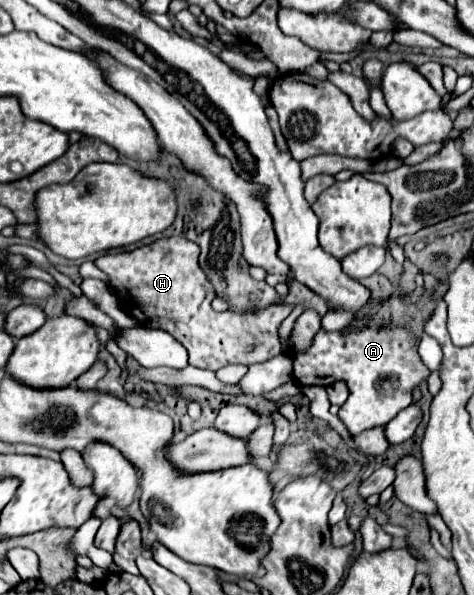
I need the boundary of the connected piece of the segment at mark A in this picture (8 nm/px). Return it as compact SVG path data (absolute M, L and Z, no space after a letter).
M394 322L378 328L366 326L338 332L320 328L306 350L294 350L290 338L286 344L292 352L293 375L300 385L301 379L306 378L306 385L302 386L326 387L327 377L331 377L334 382L344 381L350 387L348 400L338 416L352 436L374 426L386 426L394 414L412 404L412 392L430 376L430 370L418 354L418 338Z

